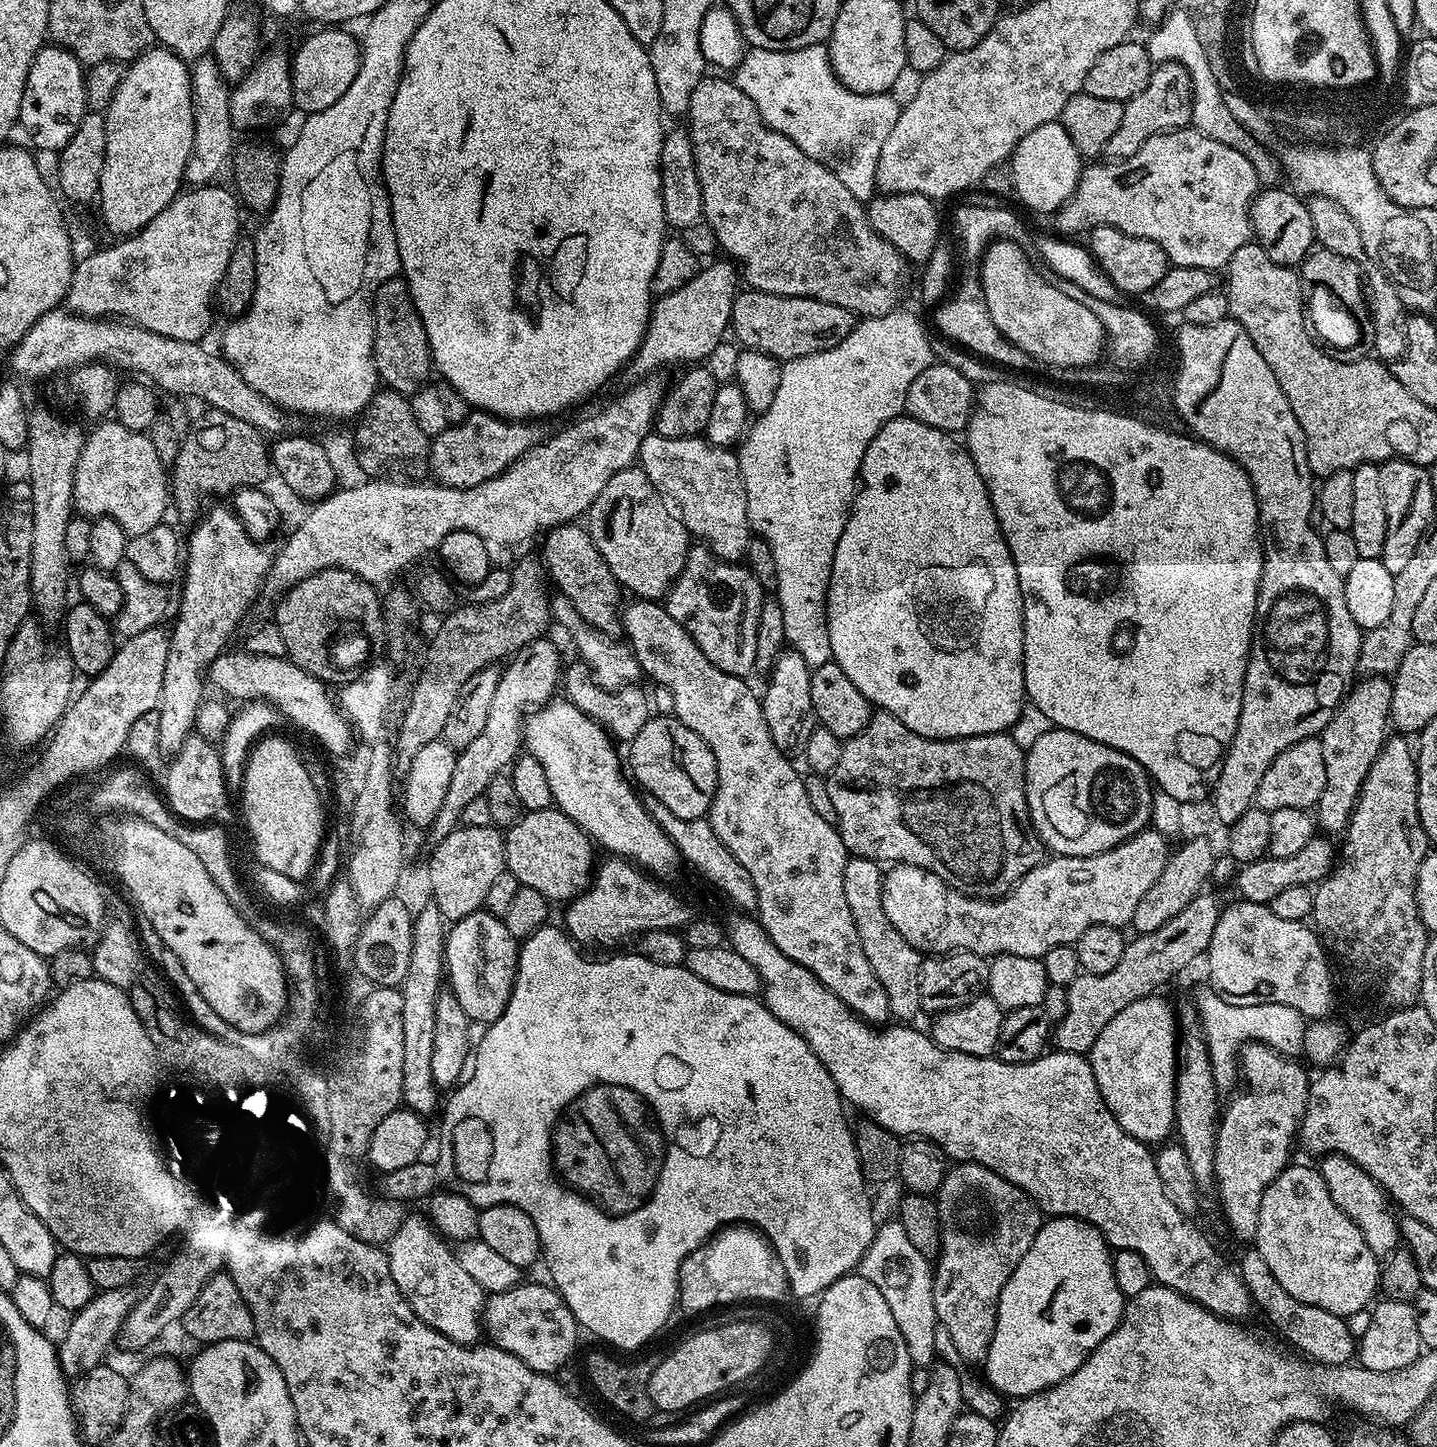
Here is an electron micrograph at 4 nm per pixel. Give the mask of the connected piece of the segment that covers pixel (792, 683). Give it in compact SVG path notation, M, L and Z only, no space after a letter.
M784 650L777 657L770 672L767 673L768 685L762 691L764 717L766 726L770 730L770 738L785 752L785 754L799 753L810 742L810 734L818 727L814 714L814 702L810 702L810 678L812 669L806 662L802 662L802 654L791 650Z

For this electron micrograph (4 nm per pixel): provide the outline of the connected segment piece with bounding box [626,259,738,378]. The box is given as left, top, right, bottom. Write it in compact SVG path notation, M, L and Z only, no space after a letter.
M724 260L710 265L709 268L701 267L693 280L686 282L678 290L661 295L653 303L652 315L648 317L648 329L644 332L638 350L626 365L626 372L629 372L632 378L651 376L659 373L661 371L659 368L672 368L675 364L692 366L697 362L707 361L710 350L714 350L714 346L718 346L725 339L724 331L726 333L729 331L732 304L736 301L738 291L738 285L736 285L738 268L735 263Z

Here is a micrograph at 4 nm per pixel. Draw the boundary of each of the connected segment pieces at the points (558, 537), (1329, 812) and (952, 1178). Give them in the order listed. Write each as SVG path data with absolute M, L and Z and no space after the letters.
M576 522L559 524L557 528L549 528L543 540L542 564L547 575L552 575L553 582L560 587L559 593L572 600L574 608L589 626L607 636L619 637L622 632L622 589L614 574L610 574L606 558L602 558L598 546L594 546L587 527Z
M1367 676L1351 685L1334 718L1318 739L1322 742L1322 758L1326 762L1326 786L1314 806L1314 819L1325 833L1343 833L1360 798L1366 774L1374 766L1374 758L1390 735L1392 715L1392 681L1386 676Z
M971 1162L953 1163L942 1186L934 1193L934 1199L940 1219L940 1255L935 1257L932 1274L936 1318L953 1350L964 1360L980 1362L992 1341L1002 1286L1006 1286L1010 1274L1014 1274L1014 1266L1022 1262L1022 1254L1030 1250L1030 1242L1034 1242L1042 1223L1042 1213L1018 1186L1006 1182L1006 1178L994 1174L994 1170Z

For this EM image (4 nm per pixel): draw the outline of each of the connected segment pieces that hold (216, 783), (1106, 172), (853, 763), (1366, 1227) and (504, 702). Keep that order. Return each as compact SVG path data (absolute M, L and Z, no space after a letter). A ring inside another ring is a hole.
M193 734L186 738L184 745L174 753L171 760L172 765L168 768L168 777L162 787L168 807L185 822L194 822L198 816L205 816L208 821L210 814L218 815L224 791L221 788L224 776L219 747L206 737Z
M1189 126L1187 128L1174 128L1171 132L1160 132L1156 136L1151 136L1140 147L1138 154L1134 154L1130 158L1115 162L1103 162L1104 164L1096 163L1100 162L1089 163L1092 165L1089 168L1087 165L1081 171L1080 180L1076 183L1076 191L1073 192L1071 200L1062 209L1062 215L1059 219L1061 218L1060 228L1064 232L1072 232L1075 228L1088 230L1097 224L1109 224L1118 230L1122 230L1122 234L1130 234L1134 238L1150 238L1150 242L1158 242L1158 246L1162 246L1162 250L1166 250L1169 265L1194 266L1195 268L1207 268L1209 270L1223 269L1230 262L1230 258L1234 258L1234 250L1238 250L1238 246L1246 246L1253 239L1250 210L1252 209L1252 199L1256 197L1258 191L1254 166L1250 166L1250 162L1244 155L1238 154L1238 150L1234 150L1231 146L1222 146L1222 142L1214 142L1214 138L1202 134L1197 128Z
M887 710L873 711L870 722L856 736L851 736L843 741L844 749L842 758L838 758L838 766L828 773L826 779L830 790L830 802L834 802L836 819L834 821L842 838L852 856L861 856L867 860L877 862L895 862L897 864L909 864L930 870L938 874L951 888L965 892L968 896L981 898L999 898L1016 884L1020 883L1020 877L1026 875L1031 868L1041 863L1042 845L1040 837L1032 829L1032 821L1028 819L1028 803L1026 802L1026 790L1024 789L1024 757L1025 749L1020 748L1014 738L1007 731L983 732L981 736L967 736L966 738L954 738L953 740L935 740L926 738L922 734L914 734L910 726L902 726L894 714Z
M1329 1152L1321 1155L1319 1160L1318 1171L1322 1174L1322 1182L1326 1182L1326 1190L1330 1190L1330 1198L1338 1206L1338 1210L1342 1210L1346 1218L1350 1218L1350 1222L1358 1226L1358 1230L1362 1230L1366 1246L1370 1246L1370 1250L1378 1258L1391 1256L1401 1243L1400 1229L1397 1217L1392 1217L1392 1212L1388 1209L1390 1200L1384 1189L1378 1182L1374 1182L1374 1178L1370 1178L1370 1174L1366 1174L1366 1170L1362 1170L1362 1166L1350 1162L1350 1158L1342 1154Z
M541 638L527 644L507 661L508 669L505 667L501 671L498 690L494 690L494 699L490 702L486 726L478 733L478 738L470 742L470 746L456 753L450 790L446 790L442 810L438 810L438 818L434 818L430 829L433 841L450 835L460 824L462 810L466 810L468 803L485 795L496 775L507 773L511 769L512 761L522 752L525 717L544 707L557 695L562 684L562 663L560 664L560 652L556 649L555 642L548 639Z

